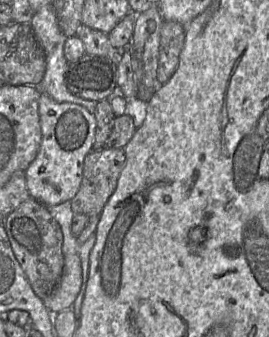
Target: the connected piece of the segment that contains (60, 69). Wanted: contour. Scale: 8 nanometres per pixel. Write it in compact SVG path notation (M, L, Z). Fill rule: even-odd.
M62 32L52 52L46 54L46 71L39 88L57 102L76 103L94 113L97 101L79 97L67 88L65 73L68 61L64 56L64 45L67 38Z

